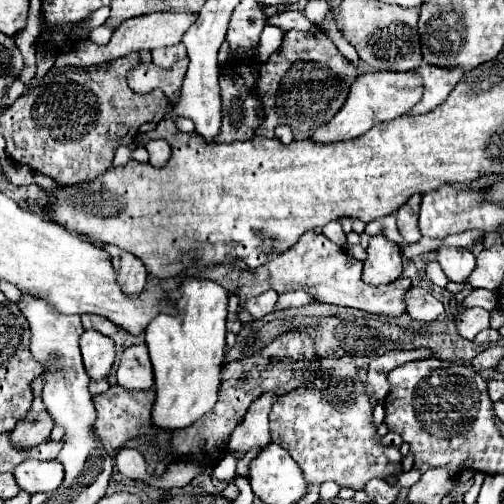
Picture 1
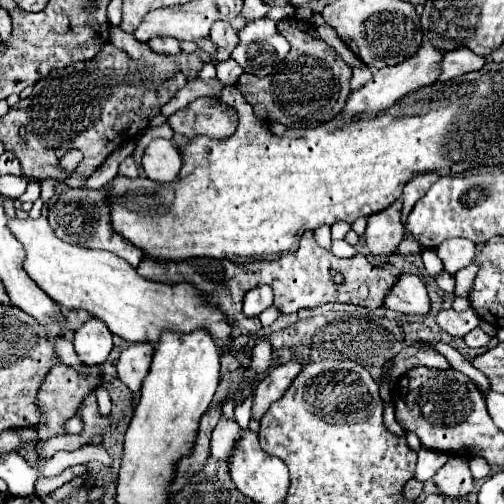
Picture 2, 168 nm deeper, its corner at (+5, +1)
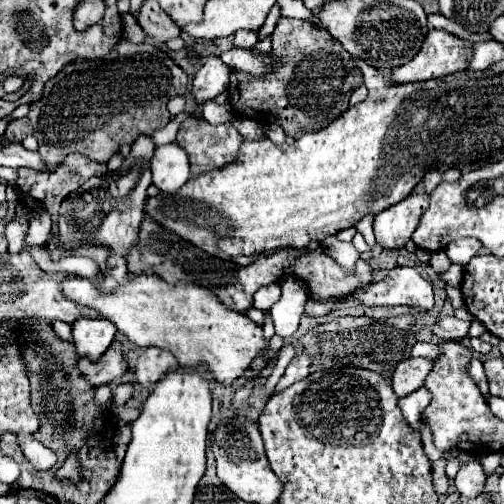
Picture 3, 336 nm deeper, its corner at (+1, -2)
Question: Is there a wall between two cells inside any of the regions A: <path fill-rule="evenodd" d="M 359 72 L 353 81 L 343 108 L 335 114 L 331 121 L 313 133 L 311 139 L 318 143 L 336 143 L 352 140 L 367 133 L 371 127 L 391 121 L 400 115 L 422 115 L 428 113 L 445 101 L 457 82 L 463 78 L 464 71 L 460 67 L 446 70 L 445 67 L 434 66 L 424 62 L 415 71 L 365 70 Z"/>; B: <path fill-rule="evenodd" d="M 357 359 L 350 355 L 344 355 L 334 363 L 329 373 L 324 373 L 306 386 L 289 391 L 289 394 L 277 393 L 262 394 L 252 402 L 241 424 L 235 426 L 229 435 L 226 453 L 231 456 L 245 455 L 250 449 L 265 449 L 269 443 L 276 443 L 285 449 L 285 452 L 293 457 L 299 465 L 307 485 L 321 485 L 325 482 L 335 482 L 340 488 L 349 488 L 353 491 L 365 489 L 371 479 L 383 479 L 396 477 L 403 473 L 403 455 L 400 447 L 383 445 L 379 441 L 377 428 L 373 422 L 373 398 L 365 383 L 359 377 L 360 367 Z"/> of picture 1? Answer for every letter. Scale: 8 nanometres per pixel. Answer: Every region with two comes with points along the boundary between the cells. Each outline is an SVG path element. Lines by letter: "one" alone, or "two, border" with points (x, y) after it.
A: two, border (415, 71), (421, 79), (421, 98), (408, 113)
B: two, border (280, 395), (270, 408), (267, 417), (270, 440), (272, 442)

